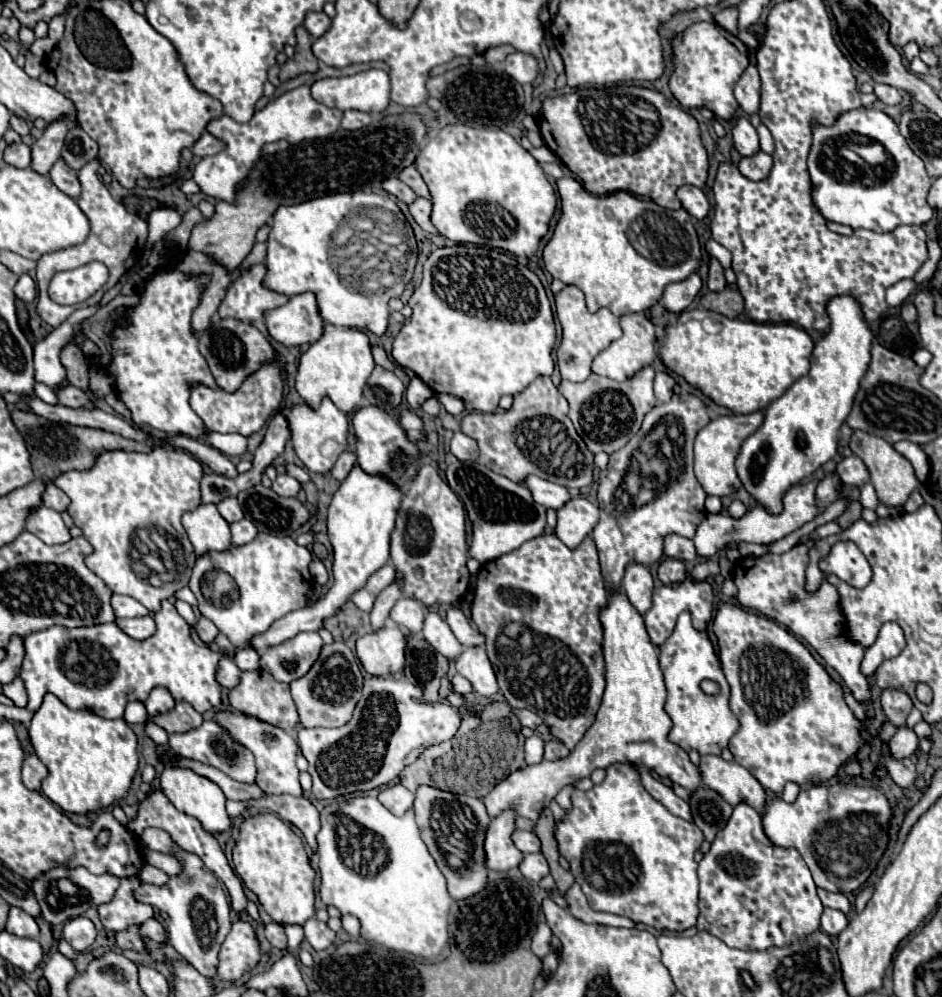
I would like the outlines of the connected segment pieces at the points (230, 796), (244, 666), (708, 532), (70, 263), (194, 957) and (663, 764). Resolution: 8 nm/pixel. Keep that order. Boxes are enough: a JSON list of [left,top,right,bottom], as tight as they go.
[[165,758,267,802],[235,648,259,670],[693,480,819,558],[37,160,147,328],[133,828,231,978],[483,590,701,820]]

